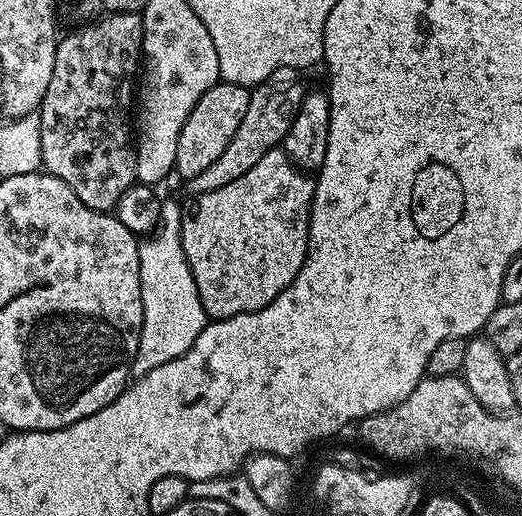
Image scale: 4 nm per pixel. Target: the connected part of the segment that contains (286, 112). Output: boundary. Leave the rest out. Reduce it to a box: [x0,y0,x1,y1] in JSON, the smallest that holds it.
[188,84,304,195]

